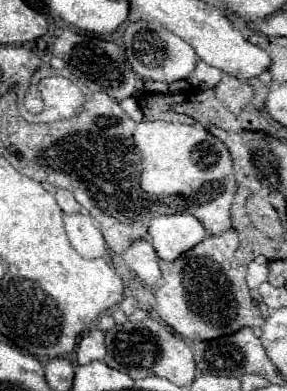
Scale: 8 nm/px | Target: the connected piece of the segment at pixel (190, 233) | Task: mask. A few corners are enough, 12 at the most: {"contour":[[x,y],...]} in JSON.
{"contour":[[189,213],[149,223],[161,259],[175,259],[207,237]]}

